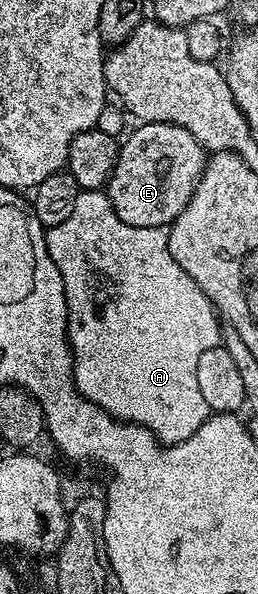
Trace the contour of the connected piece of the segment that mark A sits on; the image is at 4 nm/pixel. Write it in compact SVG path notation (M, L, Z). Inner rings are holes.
M104 189L81 190L75 196L75 208L63 220L63 224L48 227L45 232L47 252L51 252L51 260L55 260L55 268L59 268L59 276L63 276L63 288L67 296L67 312L69 313L69 347L73 350L73 379L77 390L89 402L103 408L112 418L120 418L126 424L147 428L167 446L187 440L195 436L195 432L210 416L207 400L203 400L203 392L199 392L199 356L207 352L207 348L222 345L222 323L219 315L210 304L208 296L175 264L175 256L171 256L169 247L169 231L166 227L135 228L131 224L123 224L119 216L115 216L115 208L111 208L111 200Z

